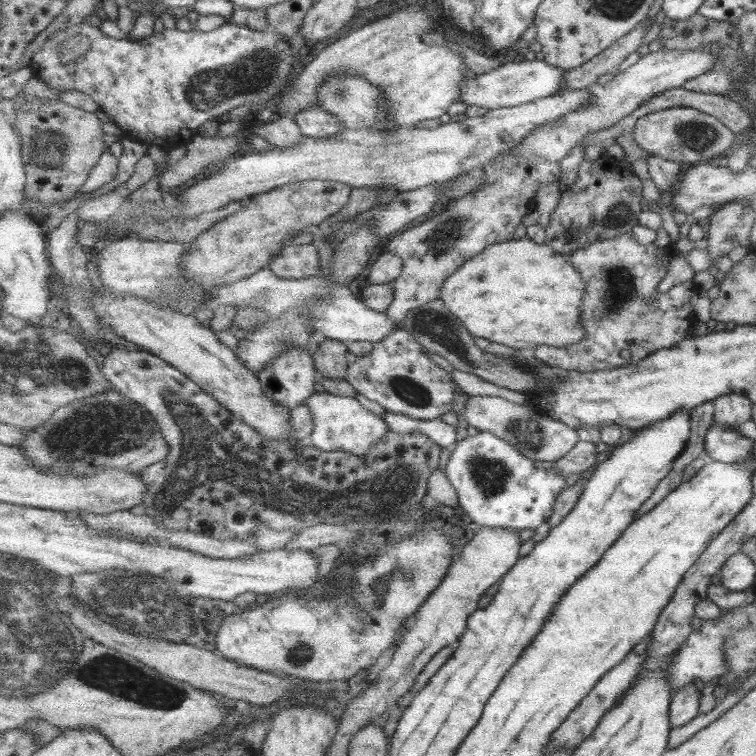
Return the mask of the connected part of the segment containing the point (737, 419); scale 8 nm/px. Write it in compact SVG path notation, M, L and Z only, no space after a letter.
M723 394L713 400L713 422L725 426L740 426L751 419L753 402L739 394Z

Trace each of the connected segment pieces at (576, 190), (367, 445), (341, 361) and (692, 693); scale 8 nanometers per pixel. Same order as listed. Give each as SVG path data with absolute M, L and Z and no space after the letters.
M604 153L596 160L584 159L579 165L579 171L578 182L563 191L562 202L551 216L545 243L568 256L596 242L631 233L632 228L639 225L638 218L642 213L642 180L632 174L628 161L614 160Z
M332 392L316 393L306 403L312 409L316 419L316 428L313 434L315 446L326 452L347 450L358 456L368 456L387 437L390 426L387 420L377 416L362 406L360 400L351 396L338 396Z
M327 338L313 354L320 374L333 379L346 379L351 367L348 360L348 343Z
M686 686L671 696L668 718L671 728L678 728L688 724L699 714L699 700L701 693L695 686Z

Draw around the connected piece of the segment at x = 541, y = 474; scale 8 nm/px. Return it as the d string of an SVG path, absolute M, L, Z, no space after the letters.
M479 431L477 435L468 436L459 442L450 457L446 472L450 482L460 493L461 508L472 518L472 521L484 527L522 532L524 528L536 529L544 522L550 524L549 520L555 511L559 496L568 488L568 480L565 476L560 476L553 469L538 468L536 461L503 438L491 432Z

